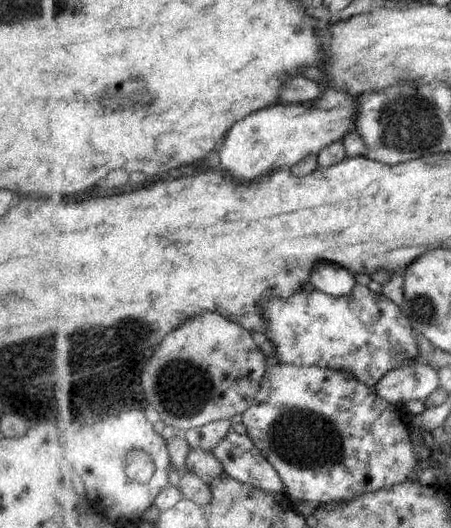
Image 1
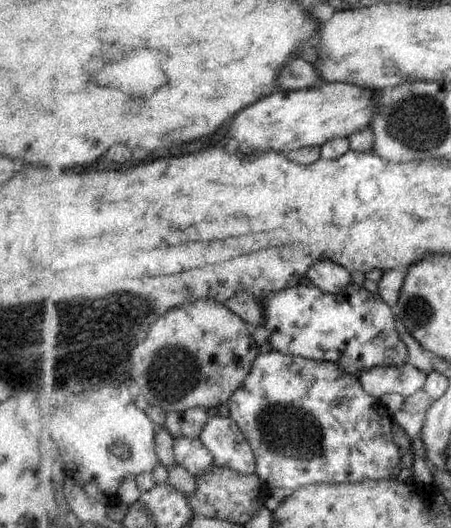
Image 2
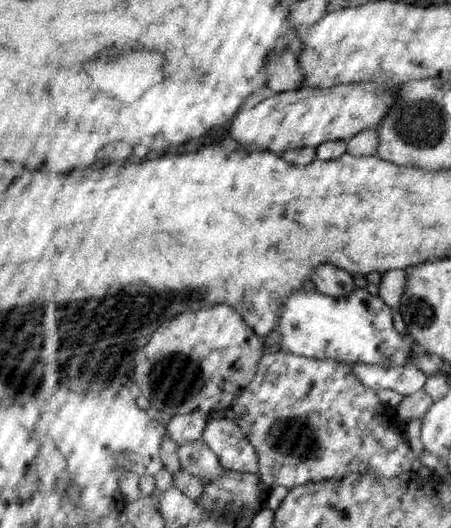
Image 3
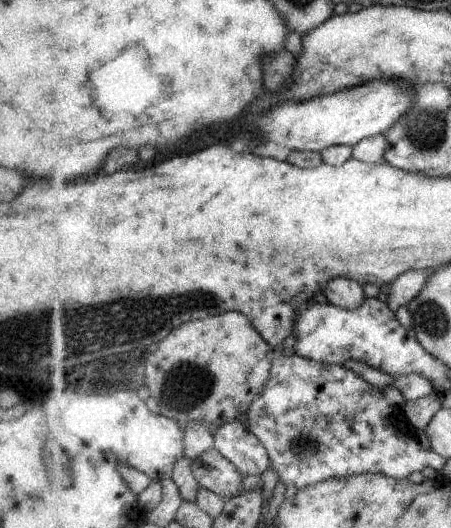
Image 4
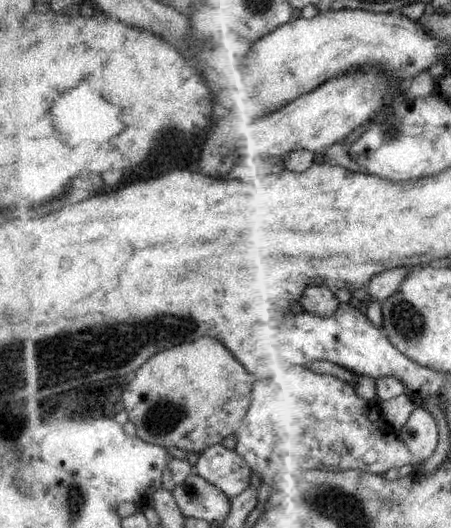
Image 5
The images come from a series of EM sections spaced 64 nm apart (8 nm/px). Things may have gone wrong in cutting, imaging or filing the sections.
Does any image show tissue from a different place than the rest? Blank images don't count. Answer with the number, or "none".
none

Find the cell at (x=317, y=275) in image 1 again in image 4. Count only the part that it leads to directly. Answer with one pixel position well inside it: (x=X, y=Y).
(x=347, y=293)

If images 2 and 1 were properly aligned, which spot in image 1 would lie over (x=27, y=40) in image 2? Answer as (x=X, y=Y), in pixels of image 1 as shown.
(x=18, y=71)

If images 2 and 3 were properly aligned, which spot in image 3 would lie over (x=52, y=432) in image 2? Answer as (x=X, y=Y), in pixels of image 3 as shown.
(x=54, y=435)

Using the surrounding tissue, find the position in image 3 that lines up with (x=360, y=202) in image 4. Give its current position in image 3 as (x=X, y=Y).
(x=355, y=199)

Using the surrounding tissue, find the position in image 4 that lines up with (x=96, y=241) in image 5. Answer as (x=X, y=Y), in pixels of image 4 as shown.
(x=129, y=211)

